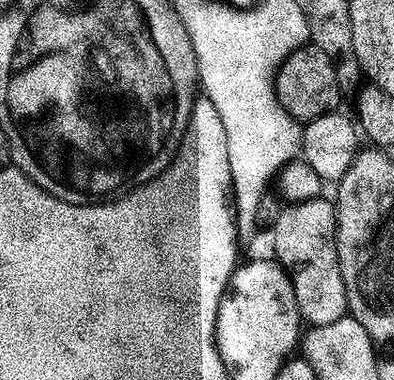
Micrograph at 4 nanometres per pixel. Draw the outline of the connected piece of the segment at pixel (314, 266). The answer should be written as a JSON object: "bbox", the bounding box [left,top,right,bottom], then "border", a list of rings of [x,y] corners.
{"bbox":[272,197,348,327],"border":[[[317,197],[301,203],[285,206],[285,211],[272,223],[272,247],[275,258],[292,278],[292,288],[301,320],[313,327],[330,325],[330,321],[345,318],[348,310],[346,289],[342,285],[342,273],[338,269],[338,249],[336,248],[336,208],[331,198]]]}

